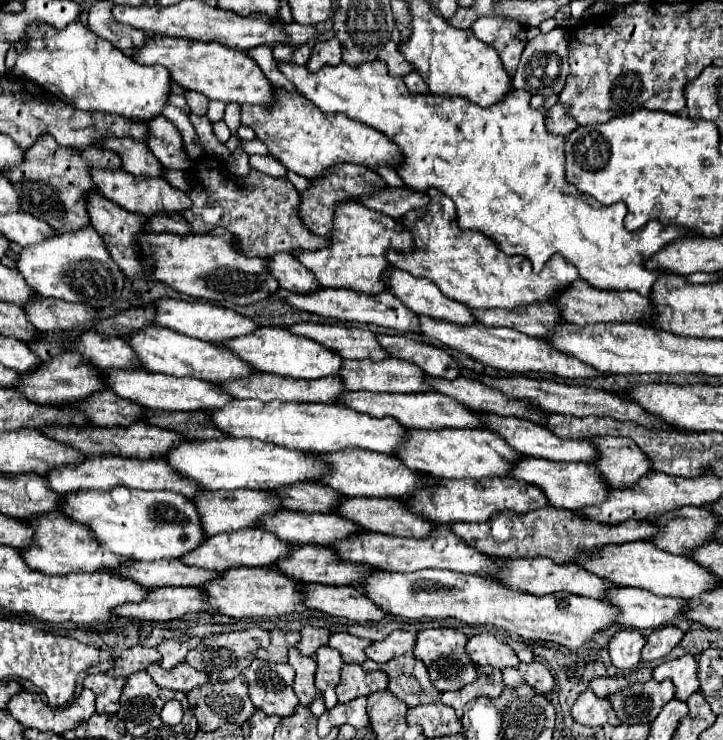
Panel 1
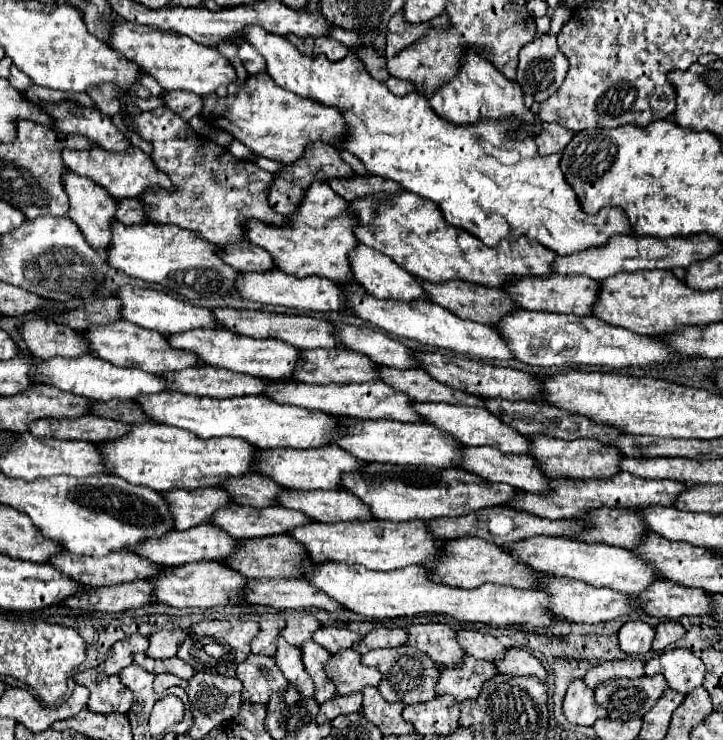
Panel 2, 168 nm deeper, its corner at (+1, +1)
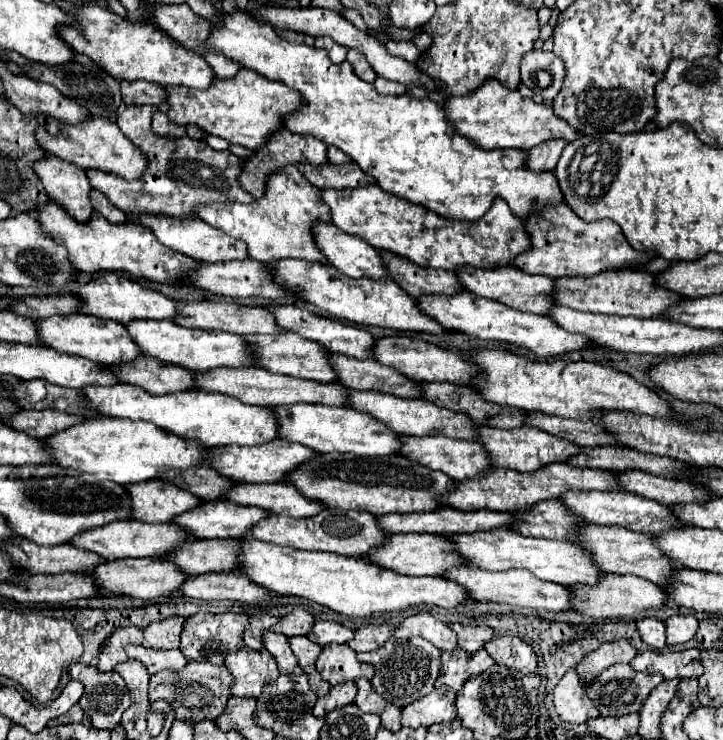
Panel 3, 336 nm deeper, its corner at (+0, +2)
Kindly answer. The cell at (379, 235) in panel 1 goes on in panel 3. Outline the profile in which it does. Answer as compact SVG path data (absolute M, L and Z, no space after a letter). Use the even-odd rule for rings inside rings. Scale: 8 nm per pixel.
M283 166L275 174L267 176L265 194L249 204L241 202L217 202L207 206L197 206L195 216L227 232L233 238L239 238L247 244L249 258L259 262L277 262L283 258L299 258L309 262L327 262L325 256L317 250L311 226L315 222L329 222L329 210L323 206L321 190L311 186L305 176L295 166Z

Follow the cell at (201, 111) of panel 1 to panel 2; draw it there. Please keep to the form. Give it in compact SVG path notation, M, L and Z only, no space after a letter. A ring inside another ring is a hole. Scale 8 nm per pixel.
M166 91L164 99L166 99L166 105L184 121L190 121L194 115L200 115L202 111L202 99L188 91L170 91L170 93Z

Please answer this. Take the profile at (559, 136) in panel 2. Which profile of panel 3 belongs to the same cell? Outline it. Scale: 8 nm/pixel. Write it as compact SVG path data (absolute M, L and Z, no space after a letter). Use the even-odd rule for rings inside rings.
M551 140L535 146L535 150L527 152L525 166L533 172L553 172L557 166L557 160L567 146L565 140Z

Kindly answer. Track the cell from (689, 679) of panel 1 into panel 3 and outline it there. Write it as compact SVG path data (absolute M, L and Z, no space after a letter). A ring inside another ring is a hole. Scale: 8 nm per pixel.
M697 648L681 652L645 650L639 652L629 666L637 672L659 672L665 678L699 678L703 674Z

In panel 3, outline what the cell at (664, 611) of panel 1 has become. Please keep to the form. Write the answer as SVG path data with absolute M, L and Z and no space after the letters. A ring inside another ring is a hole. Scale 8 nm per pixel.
M457 566L449 570L447 574L441 574L445 580L453 580L455 584L469 590L469 598L477 602L503 602L511 606L521 608L533 608L533 610L571 610L569 604L569 590L565 586L559 586L555 582L539 580L527 570L507 570L507 572L487 572L473 566Z

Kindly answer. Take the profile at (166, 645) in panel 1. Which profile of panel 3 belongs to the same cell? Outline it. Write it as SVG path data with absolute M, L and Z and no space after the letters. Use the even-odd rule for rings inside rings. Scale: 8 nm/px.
M167 618L161 622L151 622L145 628L143 646L145 648L179 648L179 636L185 618Z

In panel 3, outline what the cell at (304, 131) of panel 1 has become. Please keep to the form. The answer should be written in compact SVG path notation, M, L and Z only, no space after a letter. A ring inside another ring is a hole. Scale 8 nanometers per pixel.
M241 68L233 78L219 80L215 78L213 86L207 90L187 90L183 86L169 86L167 104L169 104L169 120L179 126L199 126L207 134L219 136L231 144L241 144L249 150L257 150L267 142L267 136L279 128L283 128L283 116L295 112L299 108L299 92L283 86L281 82L273 82L263 78L255 70Z

